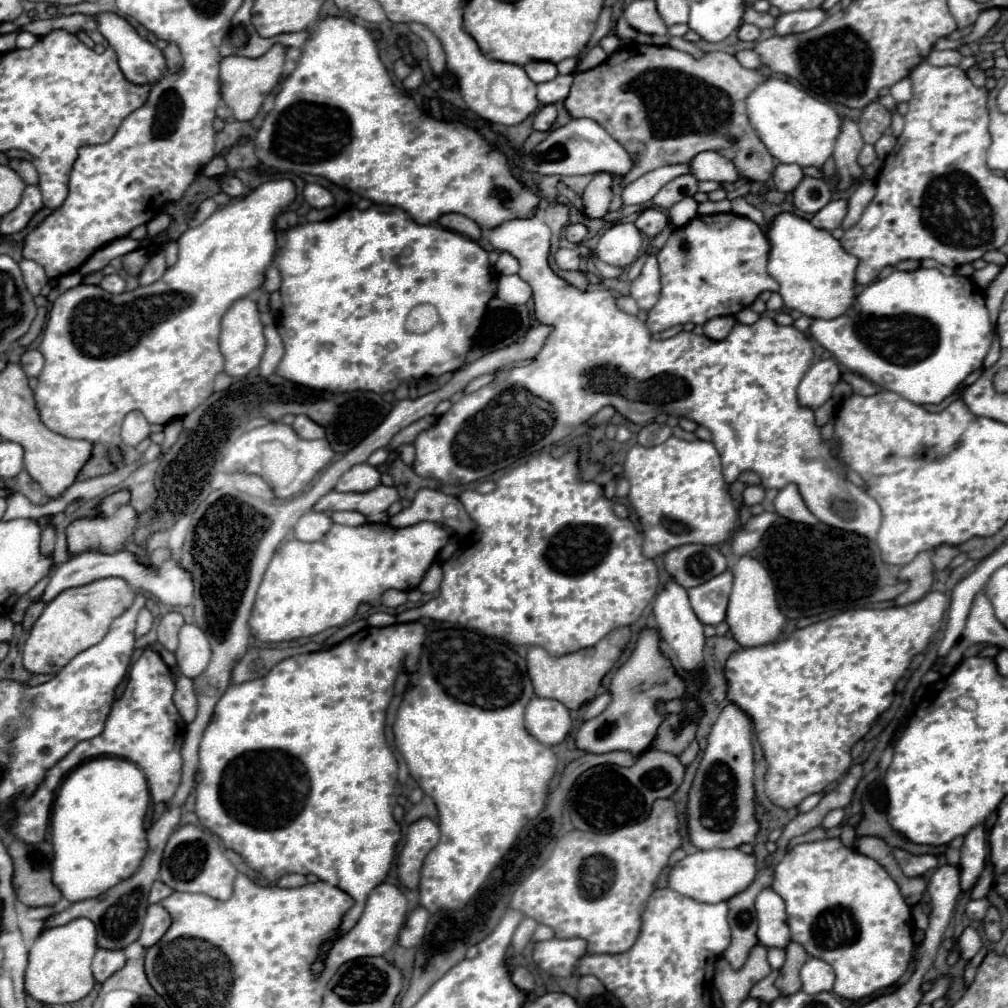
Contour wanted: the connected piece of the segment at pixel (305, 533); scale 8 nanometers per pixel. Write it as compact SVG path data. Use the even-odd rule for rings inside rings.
M306 513L298 519L294 527L294 537L300 541L318 541L332 527L328 513Z

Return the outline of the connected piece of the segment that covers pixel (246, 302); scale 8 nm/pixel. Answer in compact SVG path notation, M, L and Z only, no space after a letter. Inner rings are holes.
M250 297L236 301L224 315L222 319L222 335L220 335L220 351L226 359L226 373L230 377L246 377L252 369L256 369L260 365L264 347L266 347L266 339L262 333L264 325L260 321L260 311L258 311L258 303Z

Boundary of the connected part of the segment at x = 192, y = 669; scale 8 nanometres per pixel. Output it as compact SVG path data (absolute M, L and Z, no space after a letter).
M182 625L180 643L176 649L176 661L182 675L196 679L210 661L210 647L206 635L196 625Z

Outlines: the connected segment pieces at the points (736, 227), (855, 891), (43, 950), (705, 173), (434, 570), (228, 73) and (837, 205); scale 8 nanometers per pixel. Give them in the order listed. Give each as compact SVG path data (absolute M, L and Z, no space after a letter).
M734 213L696 215L688 225L672 233L668 243L658 253L662 291L658 303L648 311L648 329L652 333L660 333L684 323L704 325L706 321L720 315L736 315L742 309L742 303L744 307L750 307L762 291L778 291L778 283L766 273L768 251L770 245L766 241L766 235L754 221Z
M820 839L792 847L776 865L772 889L784 899L790 937L800 943L808 955L826 961L834 973L834 993L842 999L860 1001L876 991L894 985L914 957L912 915L902 899L894 879L874 859L860 855L852 847L844 847L840 839Z
M84 917L42 931L28 955L26 991L42 1003L72 1003L84 999L96 985L90 969L92 957L98 949L96 935L94 921Z
M702 151L688 163L690 173L698 181L718 181L718 183L734 183L740 179L734 163L720 153Z
M434 563L434 565L428 569L428 573L424 575L424 579L420 581L418 589L420 589L422 593L432 593L432 591L436 591L436 589L440 587L440 583L442 583L442 569L440 569L438 563Z
M276 45L266 55L258 59L238 57L230 55L220 61L220 79L222 79L222 99L232 109L234 117L238 121L250 121L256 117L258 109L262 107L264 99L274 91L274 87L280 83L284 73L284 61L286 61L286 47Z
M836 199L836 201L830 201L818 213L814 213L814 217L810 221L814 227L832 231L842 225L842 219L846 217L846 213L848 213L848 199Z

